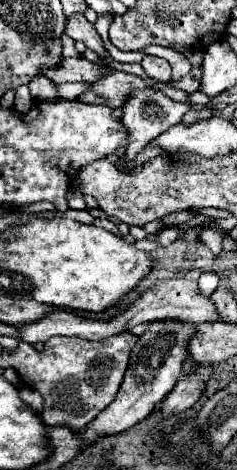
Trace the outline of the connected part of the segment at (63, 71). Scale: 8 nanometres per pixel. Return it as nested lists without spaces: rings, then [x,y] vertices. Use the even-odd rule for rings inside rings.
[[[65,58],[59,68],[45,70],[45,76],[57,84],[61,82],[91,82],[105,76],[107,66],[103,62],[95,64],[85,58]]]

